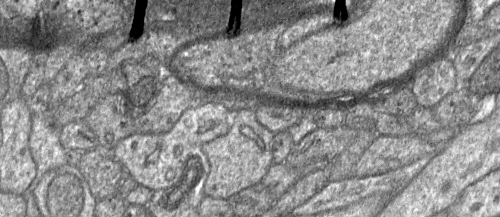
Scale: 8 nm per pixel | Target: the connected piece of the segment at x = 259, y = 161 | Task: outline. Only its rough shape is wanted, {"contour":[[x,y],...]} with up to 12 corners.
{"contour":[[253,109],[203,145],[204,193],[229,199],[261,183],[275,133]]}

